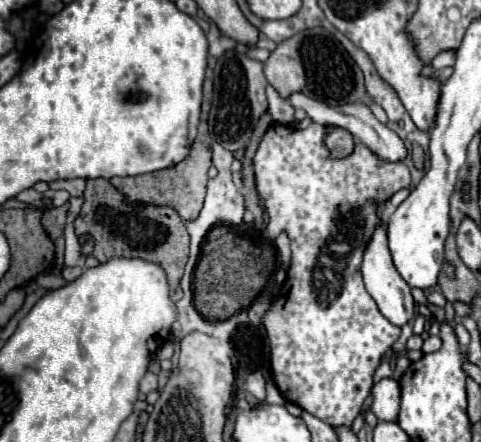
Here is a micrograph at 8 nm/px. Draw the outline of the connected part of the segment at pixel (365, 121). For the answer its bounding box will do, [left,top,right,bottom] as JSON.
[288,93,408,163]

